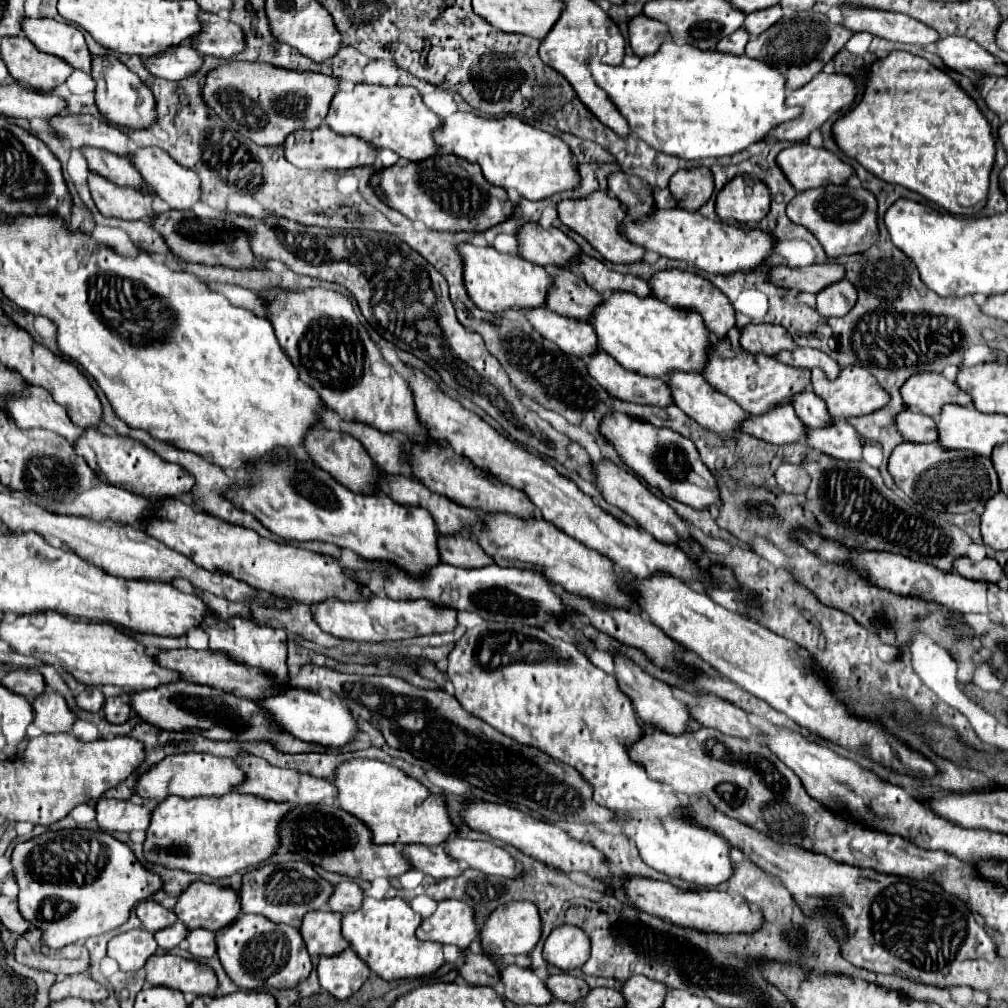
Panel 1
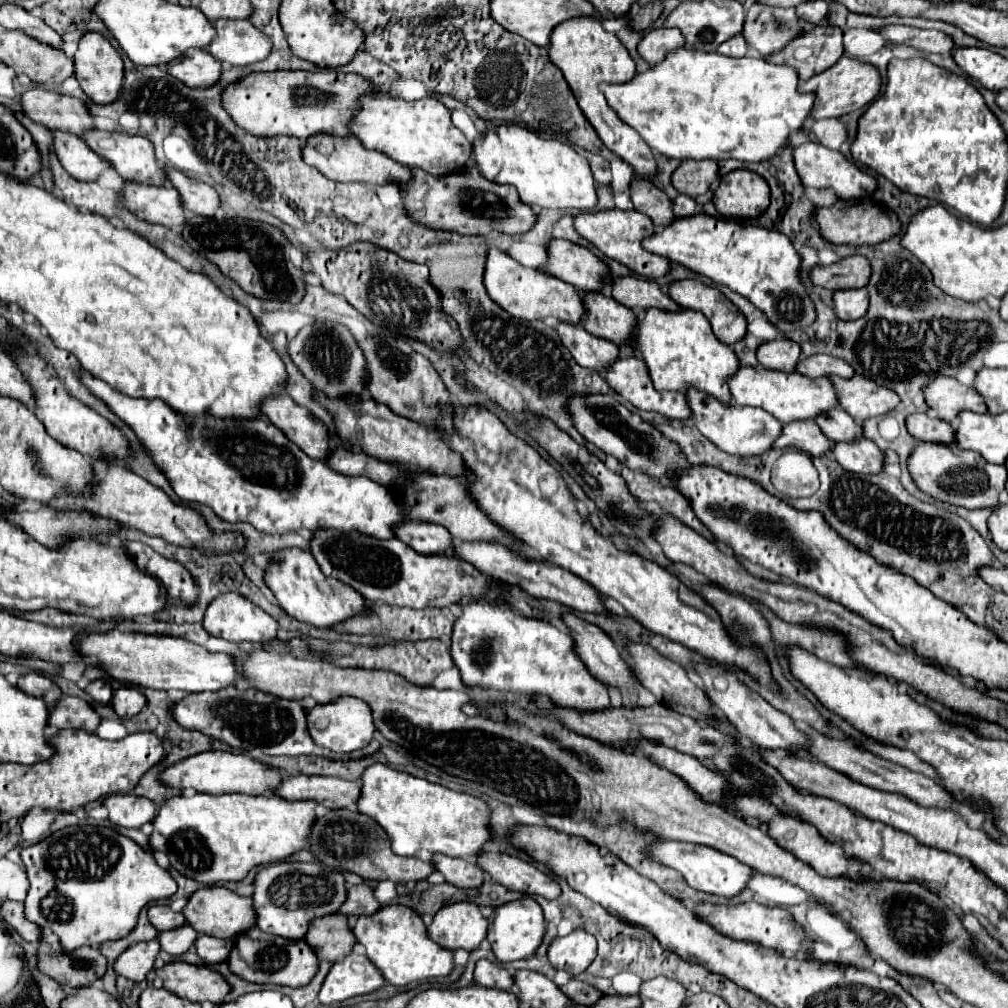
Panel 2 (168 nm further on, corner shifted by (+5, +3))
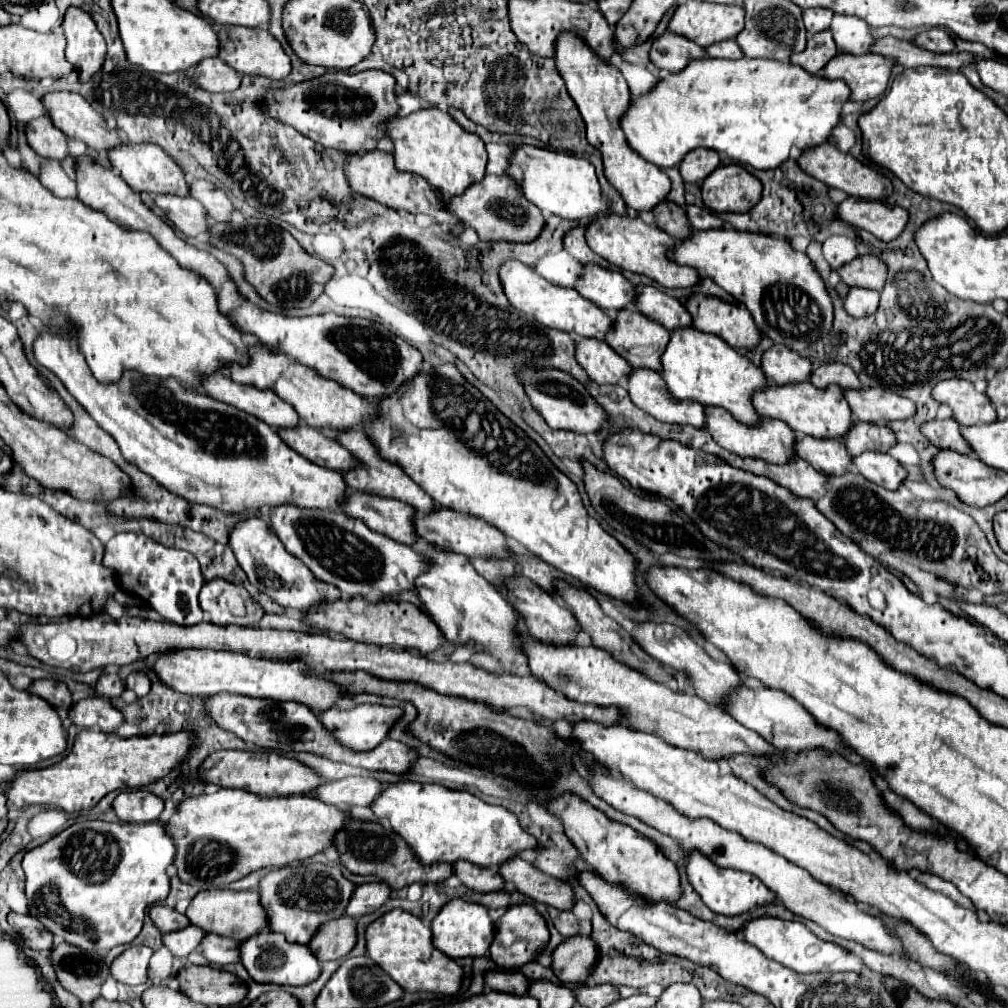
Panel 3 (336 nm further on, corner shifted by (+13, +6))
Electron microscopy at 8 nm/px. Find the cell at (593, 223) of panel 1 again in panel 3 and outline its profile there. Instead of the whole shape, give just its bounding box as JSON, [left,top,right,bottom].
[585,214,701,288]

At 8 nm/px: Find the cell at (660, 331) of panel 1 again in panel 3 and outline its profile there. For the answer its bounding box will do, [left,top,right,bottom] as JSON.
[661,328,769,426]

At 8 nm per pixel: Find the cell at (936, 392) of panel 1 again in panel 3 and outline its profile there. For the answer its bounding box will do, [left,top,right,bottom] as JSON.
[933,378,997,426]

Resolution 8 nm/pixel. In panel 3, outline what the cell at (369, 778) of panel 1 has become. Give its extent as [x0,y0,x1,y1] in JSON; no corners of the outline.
[371,780,539,866]

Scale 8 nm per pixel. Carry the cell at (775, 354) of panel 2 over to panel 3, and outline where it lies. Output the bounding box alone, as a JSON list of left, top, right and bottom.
[761,344,813,386]

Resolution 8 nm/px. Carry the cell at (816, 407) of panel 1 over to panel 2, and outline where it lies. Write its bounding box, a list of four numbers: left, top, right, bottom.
[815,409,863,441]

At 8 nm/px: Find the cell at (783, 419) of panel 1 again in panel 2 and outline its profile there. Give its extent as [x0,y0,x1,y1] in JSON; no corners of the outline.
[773,421,831,455]

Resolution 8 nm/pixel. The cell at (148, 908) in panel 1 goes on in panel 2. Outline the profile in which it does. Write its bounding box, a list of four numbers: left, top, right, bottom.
[147,905,185,933]

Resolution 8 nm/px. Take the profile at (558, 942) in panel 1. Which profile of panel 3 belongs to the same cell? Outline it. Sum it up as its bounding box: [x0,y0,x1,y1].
[551,936,599,984]

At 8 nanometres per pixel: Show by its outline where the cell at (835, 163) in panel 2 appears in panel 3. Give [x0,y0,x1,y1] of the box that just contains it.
[797,142,893,200]

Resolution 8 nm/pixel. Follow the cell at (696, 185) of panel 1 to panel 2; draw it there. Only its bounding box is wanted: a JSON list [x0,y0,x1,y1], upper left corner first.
[671,161,717,197]

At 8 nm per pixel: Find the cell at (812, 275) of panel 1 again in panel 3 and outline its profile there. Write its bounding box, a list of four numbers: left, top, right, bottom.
[837,254,887,292]

